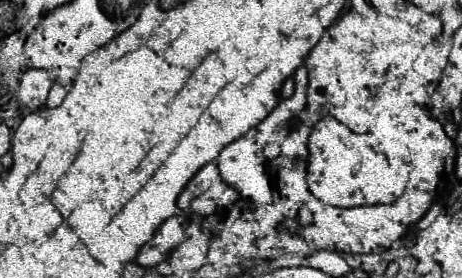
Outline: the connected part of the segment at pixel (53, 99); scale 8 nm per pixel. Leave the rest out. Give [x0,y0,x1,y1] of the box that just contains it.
[48,82,68,108]

